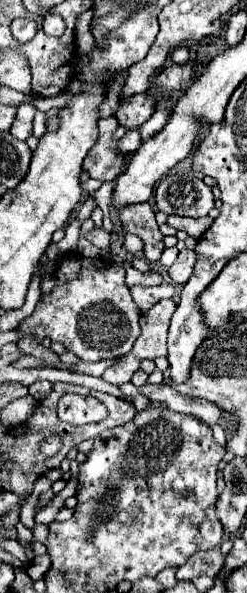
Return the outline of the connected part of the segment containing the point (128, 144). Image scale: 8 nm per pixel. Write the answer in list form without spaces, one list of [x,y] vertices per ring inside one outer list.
[[[139,129],[127,131],[125,137],[119,139],[119,149],[121,149],[123,153],[135,153],[139,145],[141,145],[141,131],[139,131]]]

